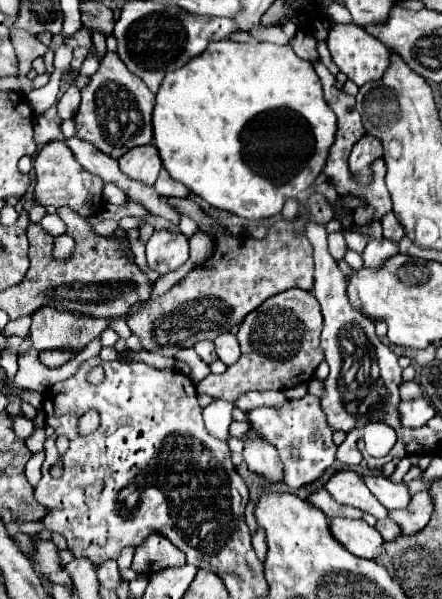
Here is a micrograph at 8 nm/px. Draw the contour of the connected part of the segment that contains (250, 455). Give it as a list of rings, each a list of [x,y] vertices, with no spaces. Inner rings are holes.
[[[253,428],[247,430],[245,438],[243,438],[243,456],[245,456],[245,464],[251,472],[257,472],[261,476],[265,476],[269,482],[277,482],[283,480],[283,468],[281,468],[281,460],[277,454],[277,448],[273,444],[269,444],[259,432],[255,432]]]

